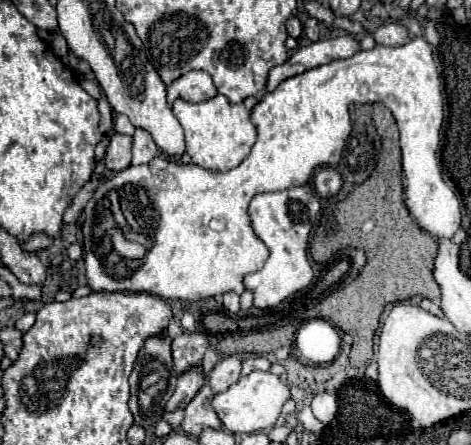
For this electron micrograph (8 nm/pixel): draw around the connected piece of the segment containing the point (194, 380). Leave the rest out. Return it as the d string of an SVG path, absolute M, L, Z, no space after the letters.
M198 366L194 370L188 370L186 374L180 374L178 386L176 386L172 398L166 402L164 412L172 412L176 408L186 408L186 404L196 396L196 392L204 384L206 384L206 376L204 376L204 370L198 368Z

